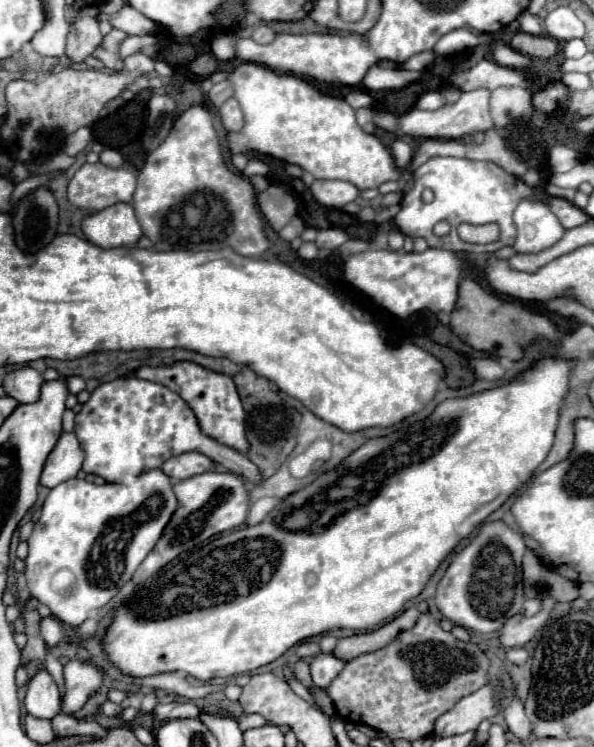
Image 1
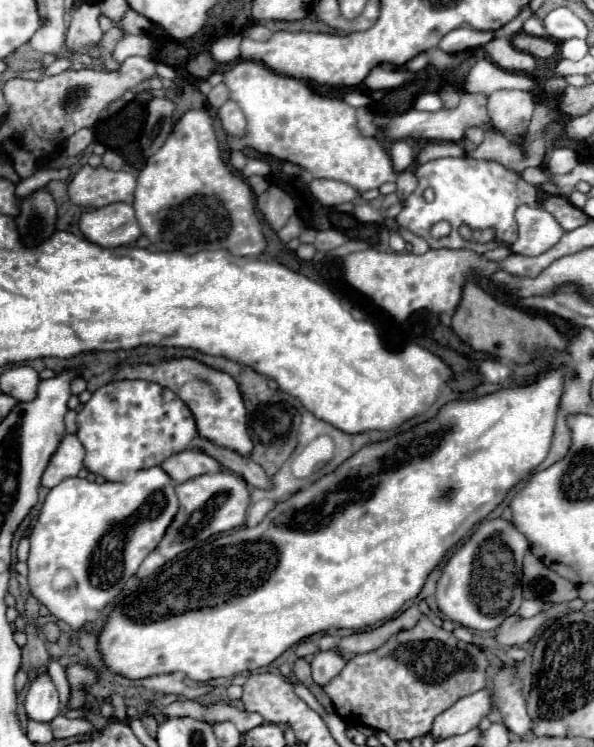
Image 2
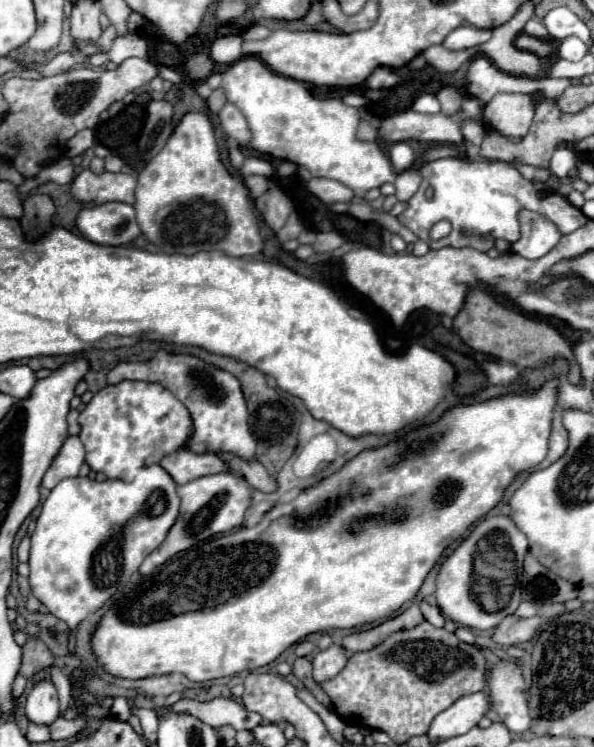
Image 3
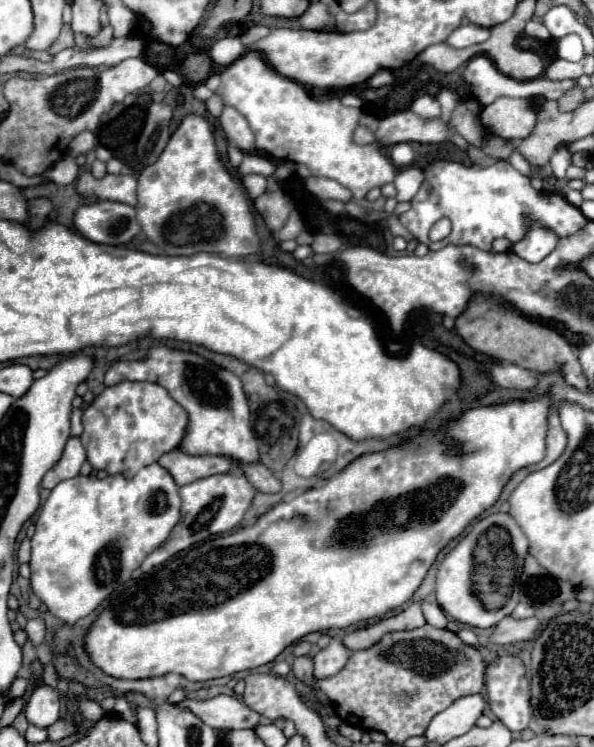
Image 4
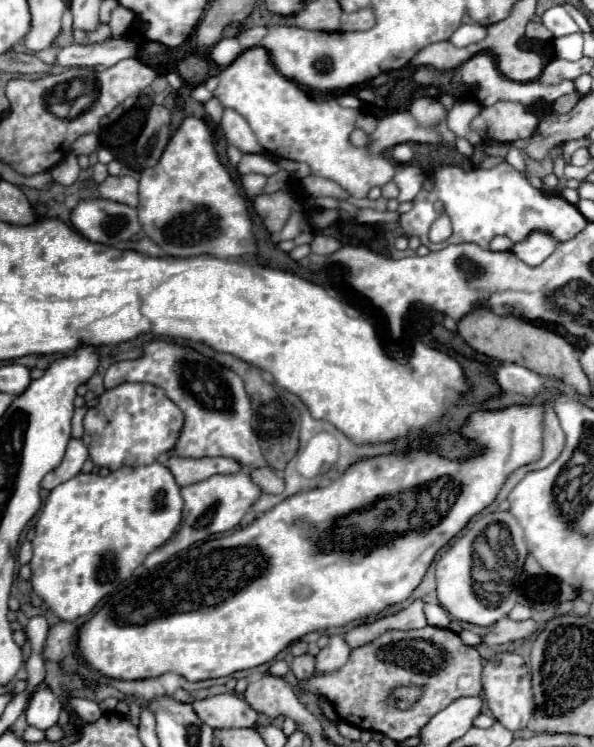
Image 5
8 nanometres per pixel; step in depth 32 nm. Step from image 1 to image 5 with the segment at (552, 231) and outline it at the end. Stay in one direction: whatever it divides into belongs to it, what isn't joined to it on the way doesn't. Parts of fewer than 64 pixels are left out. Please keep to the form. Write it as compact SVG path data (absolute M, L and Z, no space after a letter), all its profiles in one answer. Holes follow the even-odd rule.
M532 232L532 236L528 236L524 242L514 244L512 252L528 266L538 266L542 264L556 248L556 240L552 240L552 236L542 234L542 232Z

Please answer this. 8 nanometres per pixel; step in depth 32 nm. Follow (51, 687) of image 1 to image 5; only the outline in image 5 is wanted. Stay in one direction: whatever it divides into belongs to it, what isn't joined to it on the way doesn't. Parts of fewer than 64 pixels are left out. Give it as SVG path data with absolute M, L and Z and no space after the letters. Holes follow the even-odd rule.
M38 690L28 702L26 718L30 726L38 730L48 730L58 722L60 710L62 710L62 702L52 690Z

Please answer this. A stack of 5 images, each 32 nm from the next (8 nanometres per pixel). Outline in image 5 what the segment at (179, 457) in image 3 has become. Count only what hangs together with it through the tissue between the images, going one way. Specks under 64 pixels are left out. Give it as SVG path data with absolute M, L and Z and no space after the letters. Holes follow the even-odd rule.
M162 454L158 460L170 468L178 486L190 486L214 474L236 474L242 470L242 464L234 458L196 458L194 460L194 458L176 458L176 456Z

